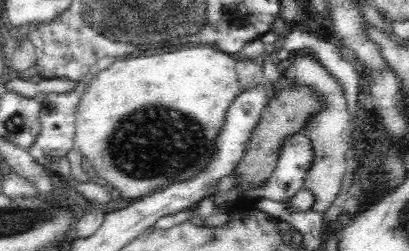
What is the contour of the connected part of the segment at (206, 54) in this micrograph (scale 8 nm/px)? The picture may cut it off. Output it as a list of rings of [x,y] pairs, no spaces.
[[[193,47],[193,49],[175,51],[175,53],[163,53],[163,55],[155,55],[155,57],[135,57],[135,59],[115,63],[111,66],[111,69],[105,69],[105,71],[97,73],[91,83],[84,89],[83,97],[81,97],[76,111],[72,149],[81,153],[82,157],[87,157],[99,180],[107,187],[121,192],[121,198],[125,201],[127,199],[137,201],[154,191],[196,179],[195,177],[199,177],[203,171],[208,169],[211,161],[215,158],[218,151],[216,143],[226,123],[227,111],[229,111],[235,97],[240,94],[236,62],[229,54],[217,51],[215,48],[197,47],[195,49]]]

